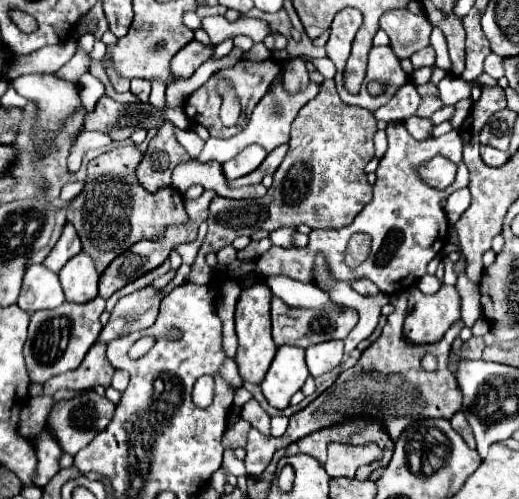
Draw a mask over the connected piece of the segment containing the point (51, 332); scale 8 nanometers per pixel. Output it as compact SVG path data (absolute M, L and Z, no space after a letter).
M95 297L89 303L77 305L77 303L63 303L55 309L47 309L47 311L35 311L31 315L31 323L29 323L29 337L25 341L25 363L27 363L27 371L29 371L29 379L33 383L45 383L55 375L67 373L75 367L79 367L79 363L83 361L83 357L87 355L89 347L95 343L99 331L101 331L101 323L99 323L99 315L105 311L105 299L103 297Z

